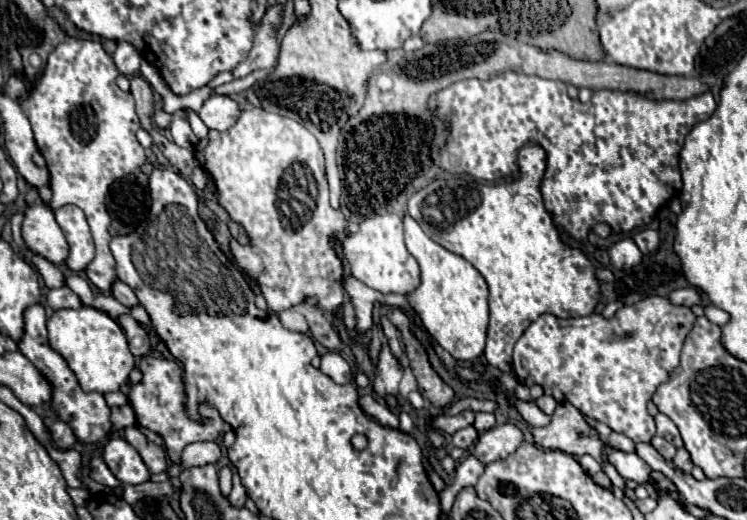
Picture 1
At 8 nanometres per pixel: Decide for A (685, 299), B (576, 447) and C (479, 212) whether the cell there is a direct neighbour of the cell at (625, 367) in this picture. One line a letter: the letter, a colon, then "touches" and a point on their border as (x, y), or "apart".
A: touches (676, 304)
B: touches (572, 405)
C: touches (534, 321)

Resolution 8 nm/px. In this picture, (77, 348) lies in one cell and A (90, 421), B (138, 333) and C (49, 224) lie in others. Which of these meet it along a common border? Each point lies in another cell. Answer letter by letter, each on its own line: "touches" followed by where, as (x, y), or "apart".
A: touches (66, 362)
B: touches (126, 339)
C: apart

